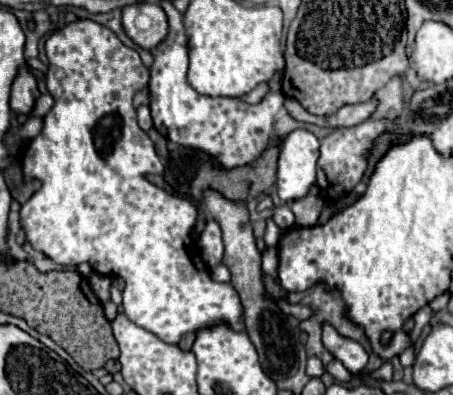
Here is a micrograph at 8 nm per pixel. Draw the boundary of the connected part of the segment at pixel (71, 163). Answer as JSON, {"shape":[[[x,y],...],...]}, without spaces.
{"shape":[[[78,19],[78,21],[62,27],[60,31],[54,31],[46,39],[44,49],[46,49],[46,55],[48,55],[48,61],[50,61],[50,65],[48,65],[48,77],[46,77],[46,87],[48,87],[50,95],[54,97],[54,107],[44,117],[42,131],[28,143],[26,155],[22,157],[22,161],[24,161],[22,173],[26,175],[26,179],[40,179],[42,181],[40,191],[36,191],[22,205],[22,209],[20,209],[20,223],[22,223],[22,227],[24,227],[26,235],[28,235],[30,245],[34,249],[38,249],[38,251],[44,251],[58,265],[76,267],[78,263],[90,263],[96,273],[110,275],[110,277],[122,277],[126,285],[125,292],[122,293],[124,313],[126,313],[127,317],[130,317],[130,321],[134,321],[136,325],[148,329],[148,331],[152,331],[154,335],[158,335],[166,343],[178,343],[184,333],[198,331],[202,327],[210,327],[210,325],[216,325],[216,323],[228,323],[232,329],[244,331],[242,305],[240,305],[238,293],[234,291],[234,287],[230,283],[216,283],[216,281],[212,281],[210,271],[208,271],[208,267],[204,265],[204,261],[200,257],[200,249],[194,245],[194,241],[190,237],[192,227],[196,223],[196,215],[198,215],[196,207],[190,201],[182,199],[182,197],[174,197],[174,195],[166,193],[164,189],[158,189],[156,185],[152,185],[144,177],[146,173],[162,173],[164,167],[162,167],[160,157],[154,151],[152,141],[138,127],[138,123],[136,123],[136,111],[132,107],[132,97],[138,91],[142,91],[148,85],[148,79],[150,79],[150,71],[142,65],[140,55],[134,49],[128,49],[108,27],[104,27],[104,25],[96,23],[96,21],[90,21],[90,19]]]}

